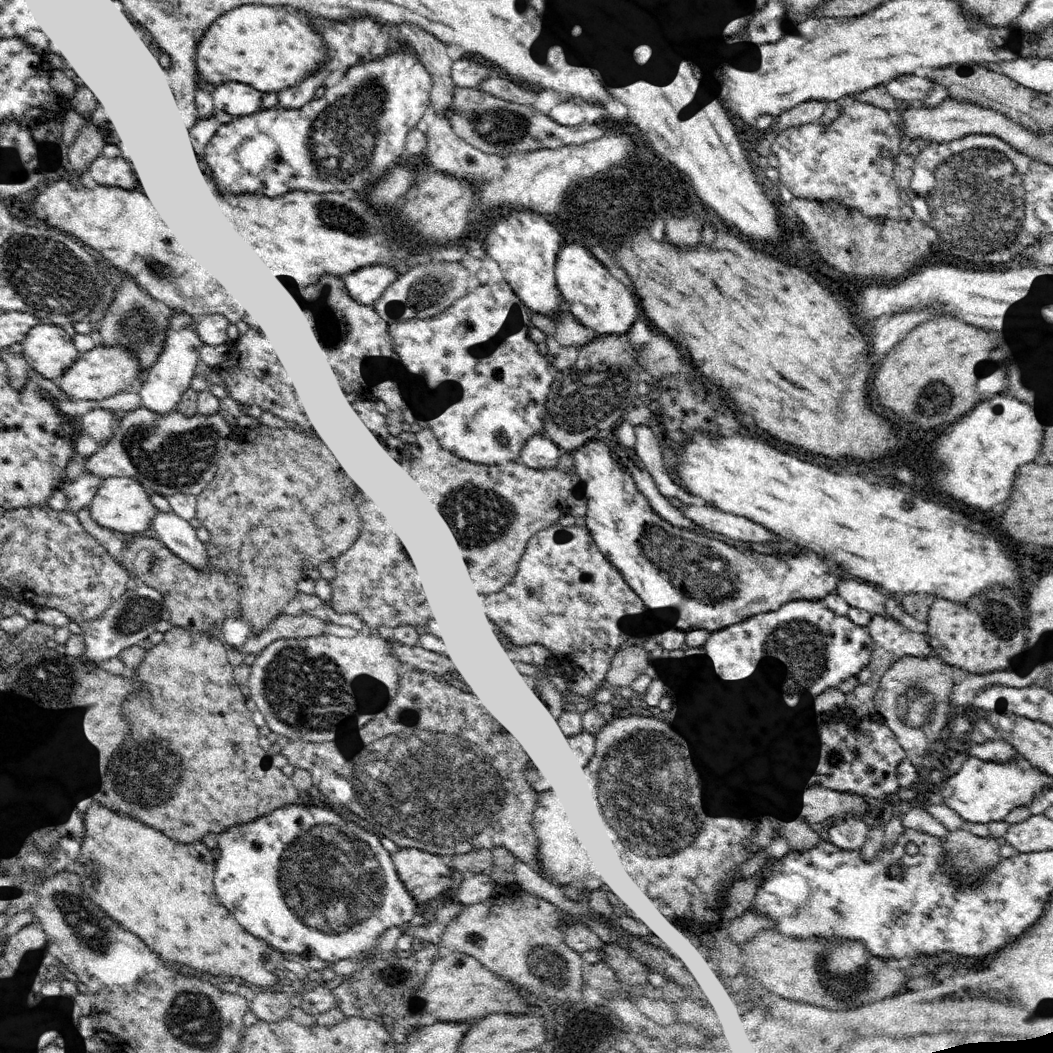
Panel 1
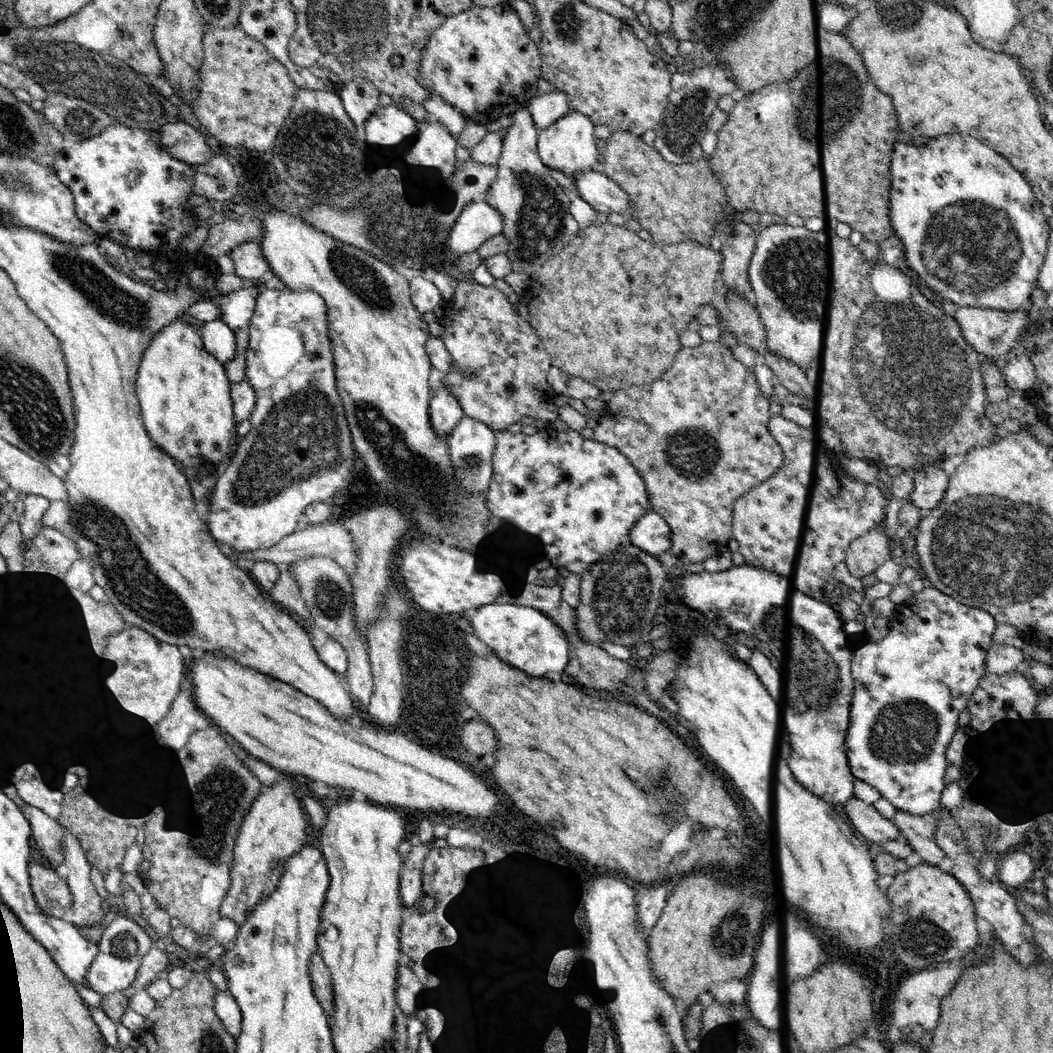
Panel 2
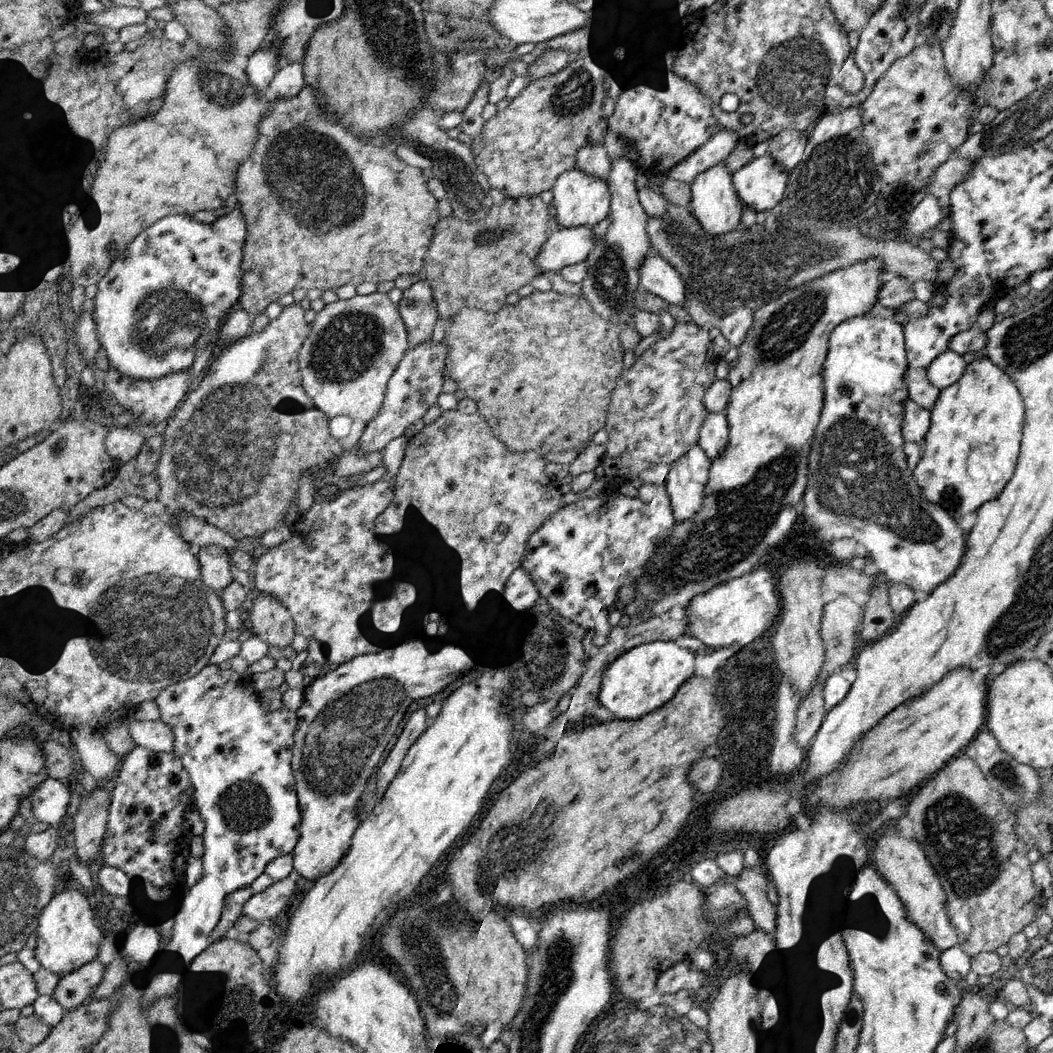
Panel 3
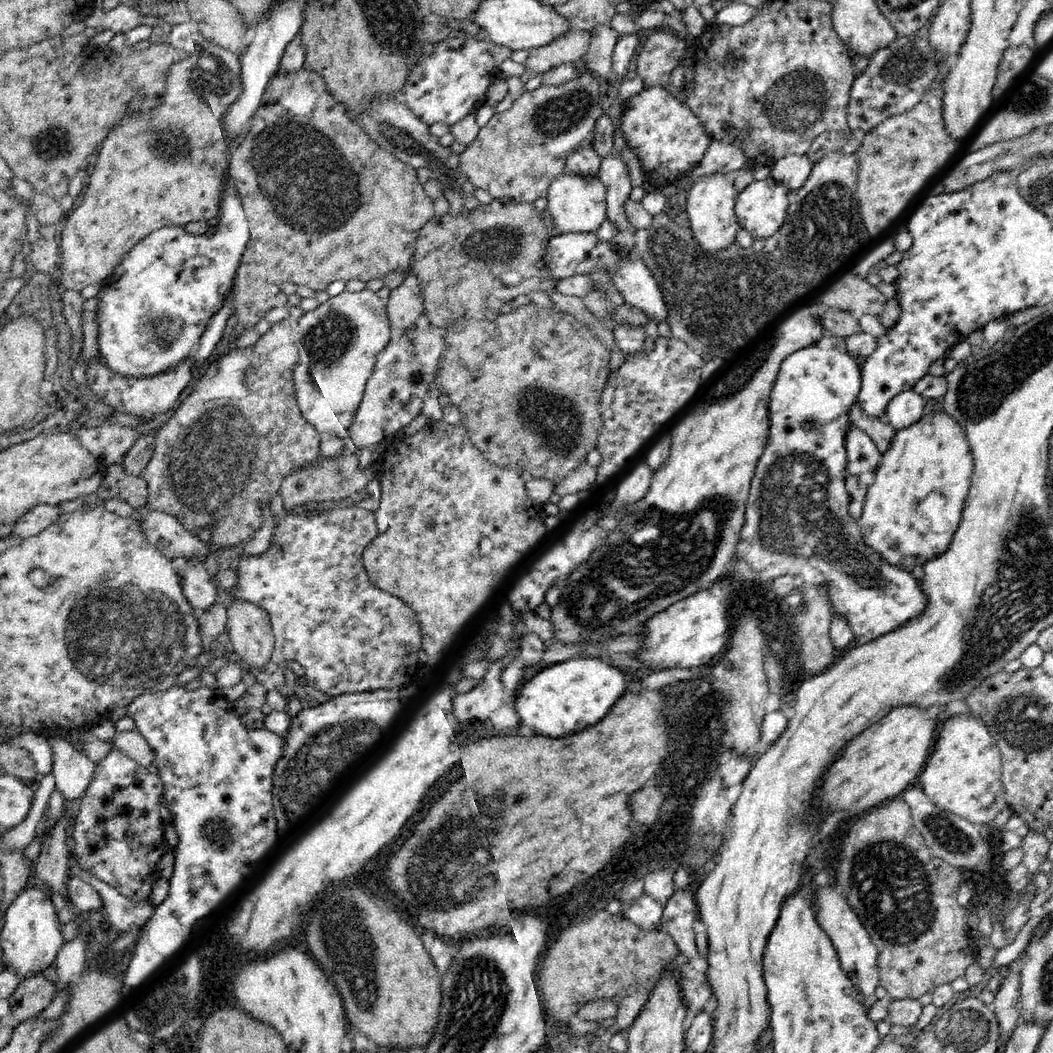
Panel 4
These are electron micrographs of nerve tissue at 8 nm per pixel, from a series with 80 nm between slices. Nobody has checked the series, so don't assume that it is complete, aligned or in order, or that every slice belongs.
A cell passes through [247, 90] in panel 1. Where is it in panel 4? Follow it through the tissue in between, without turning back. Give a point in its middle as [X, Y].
[908, 408]

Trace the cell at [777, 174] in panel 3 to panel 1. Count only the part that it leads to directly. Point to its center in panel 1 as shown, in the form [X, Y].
[49, 350]

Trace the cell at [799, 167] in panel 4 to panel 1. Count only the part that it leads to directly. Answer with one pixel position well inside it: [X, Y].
[5, 329]

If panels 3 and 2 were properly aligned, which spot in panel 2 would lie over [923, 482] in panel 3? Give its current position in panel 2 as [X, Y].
[239, 450]

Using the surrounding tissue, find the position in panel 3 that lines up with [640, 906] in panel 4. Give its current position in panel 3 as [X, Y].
[712, 873]

